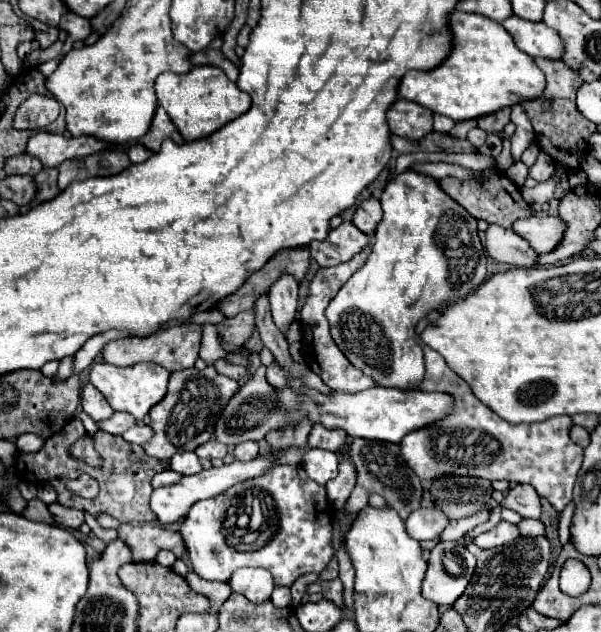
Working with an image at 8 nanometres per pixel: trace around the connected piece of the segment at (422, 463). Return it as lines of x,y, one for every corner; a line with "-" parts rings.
423,343
423,353
425,353
427,373
425,373
425,379
419,385
419,389
451,393
455,397
455,409
449,417
437,421
435,425
413,431
413,433
403,437
403,441
401,441
403,457
411,465
411,469
419,475
419,479
429,481
429,479
441,477
445,473
453,473
453,475
485,477
485,479
491,479
491,481
493,479
507,479
511,483
529,483
529,485
535,487
539,497
545,497
553,505
553,509
557,513
561,513
565,509
565,505
573,501
573,485
577,481
577,471
579,471
581,461
583,461
583,449
579,445
575,445
569,437
569,429
573,425
571,417
569,415
559,415
559,417
551,417
543,423
511,425
509,421
503,421
499,415
495,415
491,409
487,409
487,405
483,405
471,393
471,387
459,375
455,375
455,371
451,371
447,367
447,363
443,361
443,357
437,351
431,351

